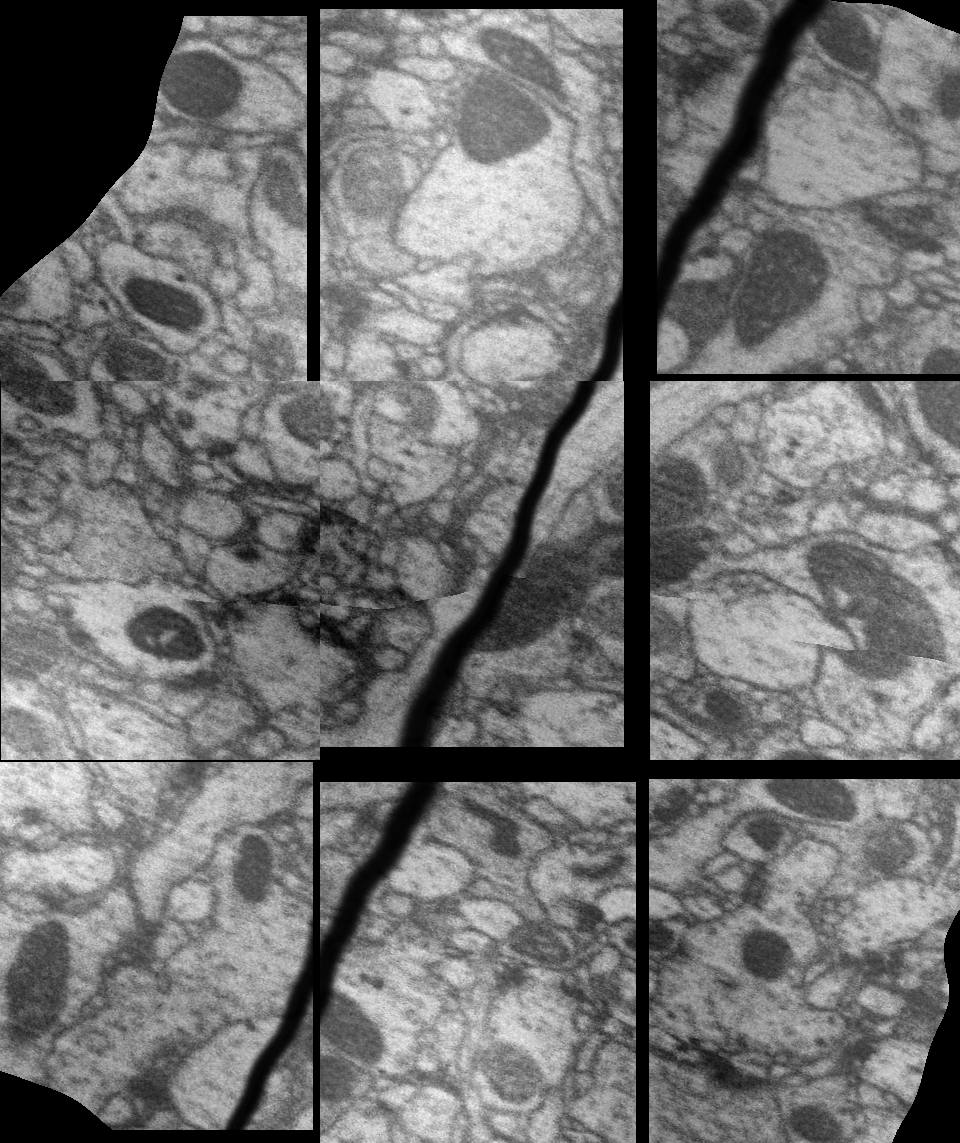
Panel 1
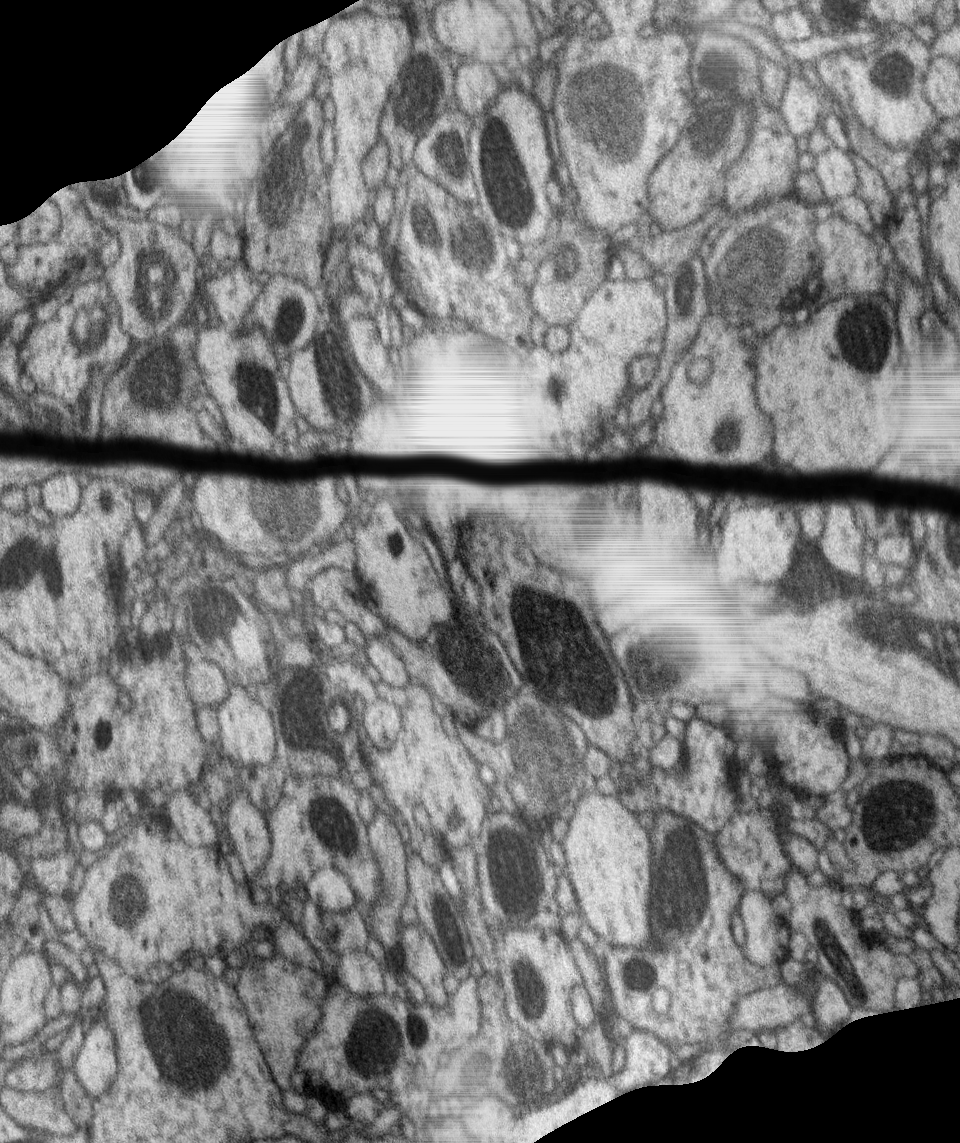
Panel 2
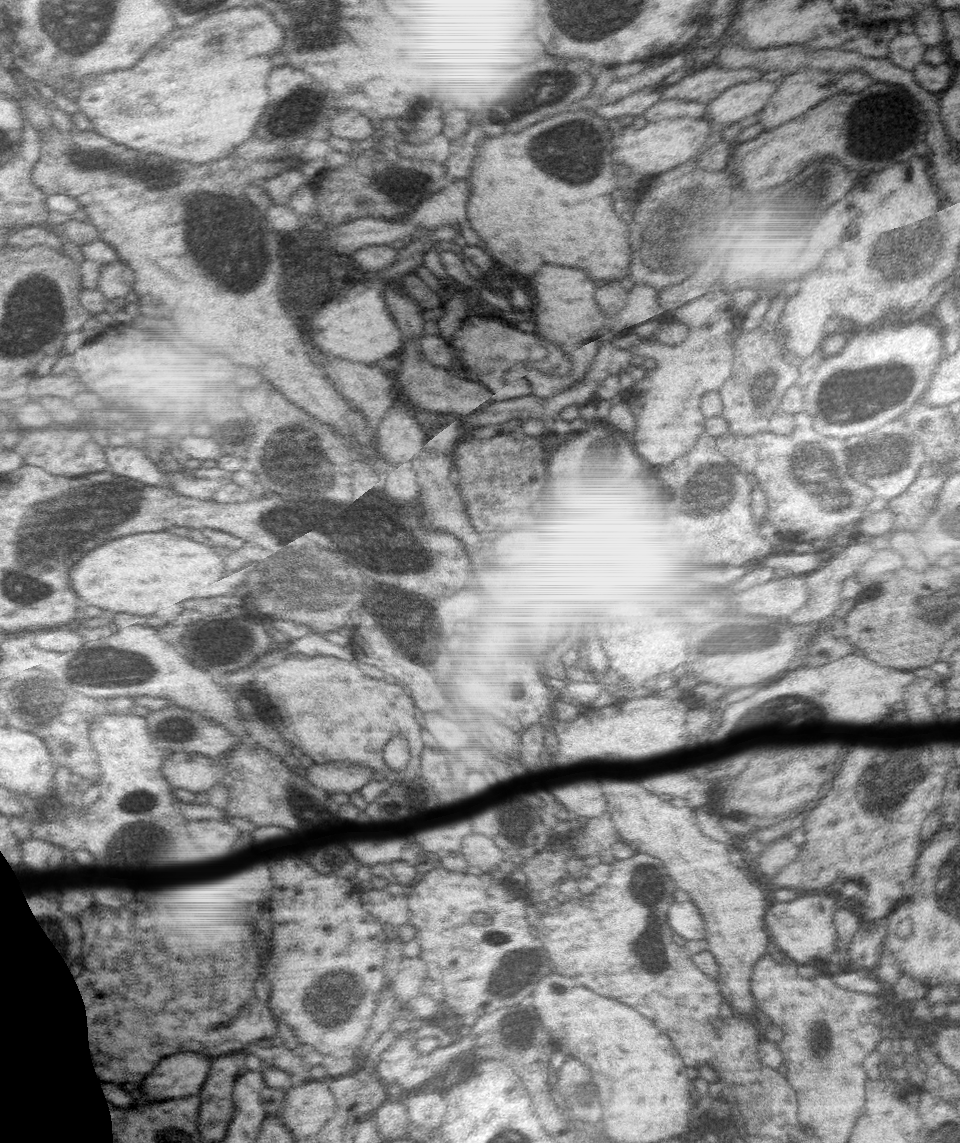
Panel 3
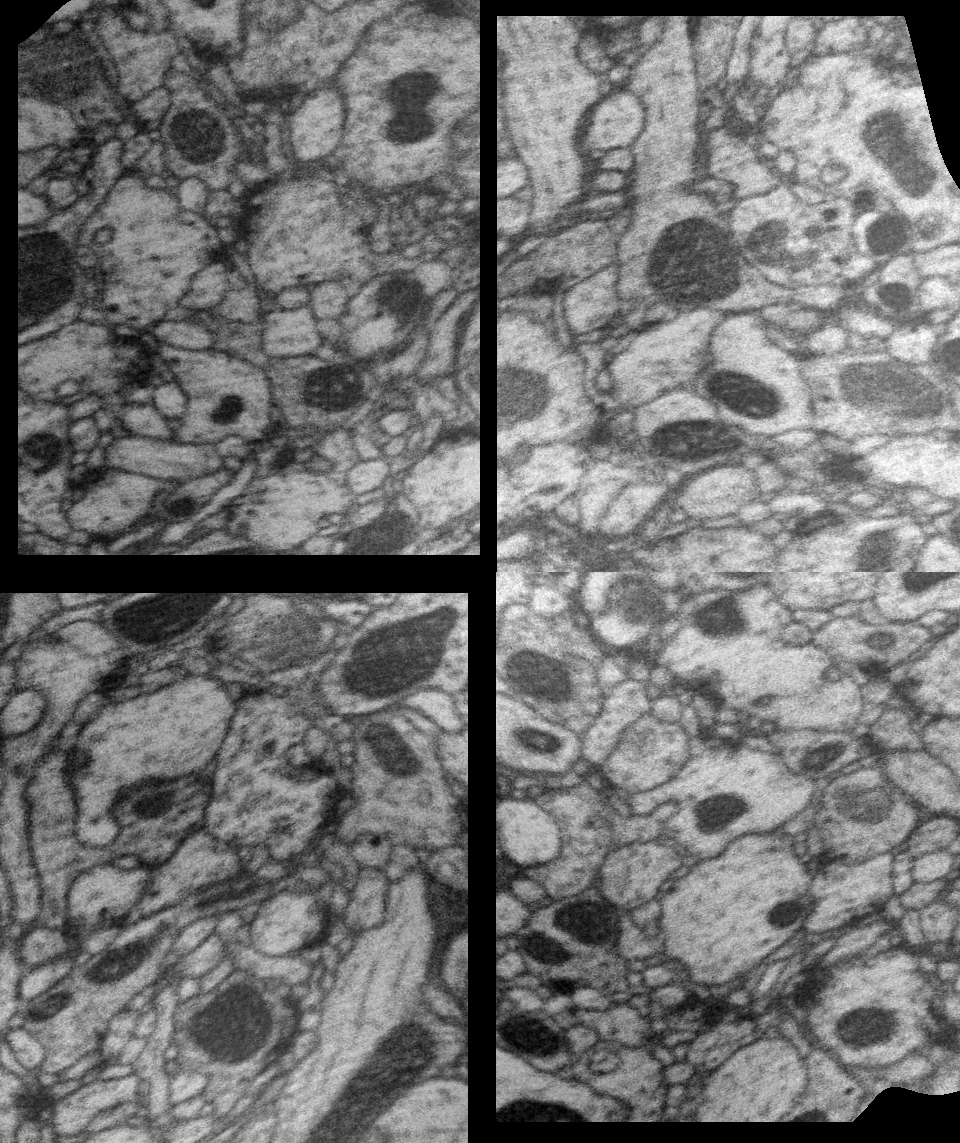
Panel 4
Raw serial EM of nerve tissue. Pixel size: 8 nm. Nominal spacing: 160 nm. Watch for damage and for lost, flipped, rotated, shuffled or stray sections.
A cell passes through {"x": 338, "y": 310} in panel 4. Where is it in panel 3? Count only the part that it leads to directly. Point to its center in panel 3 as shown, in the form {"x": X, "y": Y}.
{"x": 482, "y": 853}

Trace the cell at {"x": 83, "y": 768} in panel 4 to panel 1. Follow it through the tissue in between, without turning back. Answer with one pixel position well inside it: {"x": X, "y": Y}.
{"x": 744, "y": 634}

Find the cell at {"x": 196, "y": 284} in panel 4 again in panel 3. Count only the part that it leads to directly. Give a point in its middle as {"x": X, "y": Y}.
{"x": 396, "y": 911}

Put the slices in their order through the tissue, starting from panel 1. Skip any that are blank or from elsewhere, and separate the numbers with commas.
1, 3, 2, 4

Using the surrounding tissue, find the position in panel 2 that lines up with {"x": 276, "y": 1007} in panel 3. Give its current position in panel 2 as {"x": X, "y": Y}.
{"x": 129, "y": 963}

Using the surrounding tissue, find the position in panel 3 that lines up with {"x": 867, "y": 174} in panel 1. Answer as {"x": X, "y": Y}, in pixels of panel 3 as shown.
{"x": 154, "y": 129}

